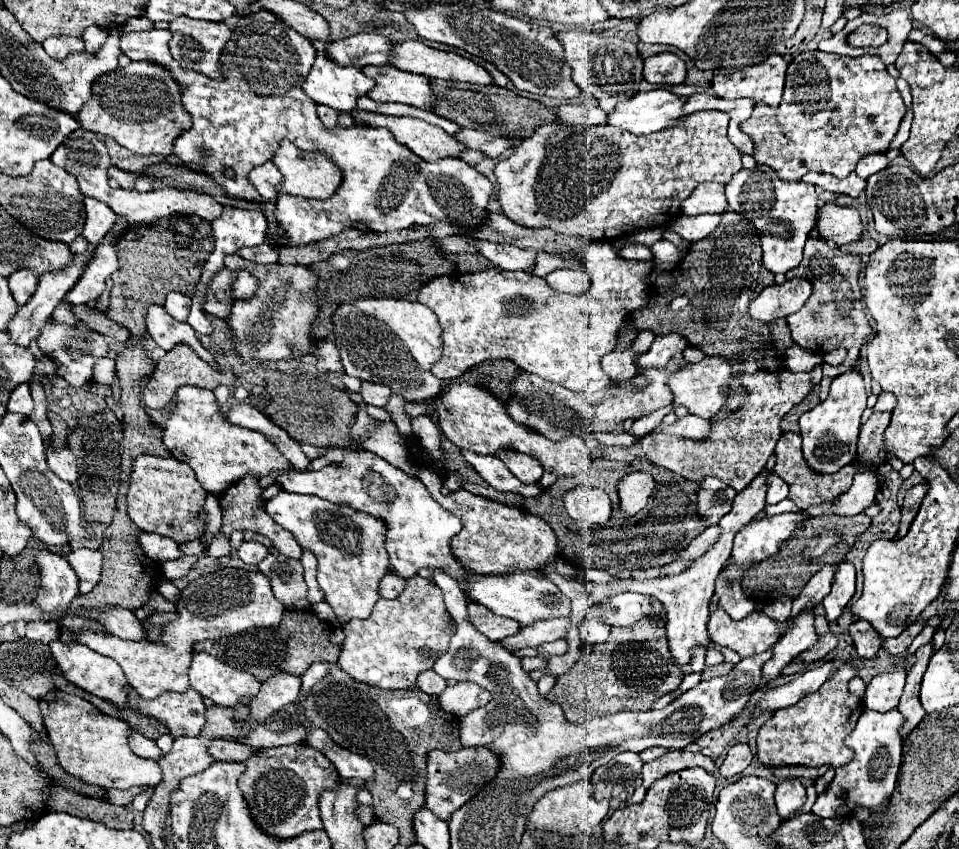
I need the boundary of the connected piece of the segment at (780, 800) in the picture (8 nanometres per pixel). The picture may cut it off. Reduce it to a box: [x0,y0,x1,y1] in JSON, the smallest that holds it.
[776,778,806,818]

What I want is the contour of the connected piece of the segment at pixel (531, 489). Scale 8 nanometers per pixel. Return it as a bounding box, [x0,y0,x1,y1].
[461,450,542,496]

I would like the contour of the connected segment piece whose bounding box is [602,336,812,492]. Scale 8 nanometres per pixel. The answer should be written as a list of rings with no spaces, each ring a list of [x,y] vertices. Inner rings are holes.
[[[750,336],[750,348],[744,350],[744,356],[740,360],[744,366],[740,368],[742,384],[748,390],[748,402],[736,410],[726,420],[714,422],[710,430],[708,440],[686,440],[678,436],[642,436],[638,442],[630,448],[618,448],[608,446],[604,448],[604,458],[608,460],[620,460],[630,462],[636,456],[644,456],[652,464],[664,466],[686,480],[702,482],[706,476],[714,476],[722,480],[724,484],[730,484],[736,492],[742,492],[766,466],[766,460],[774,454],[776,440],[780,438],[780,420],[782,416],[798,402],[806,398],[806,394],[812,390],[810,374],[794,374],[784,368],[784,362],[776,358],[776,354],[766,348],[766,344],[758,336]],[[666,446],[704,446],[704,448],[666,448]]]

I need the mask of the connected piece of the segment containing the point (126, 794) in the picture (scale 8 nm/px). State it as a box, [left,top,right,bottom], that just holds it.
[106,786,146,806]

